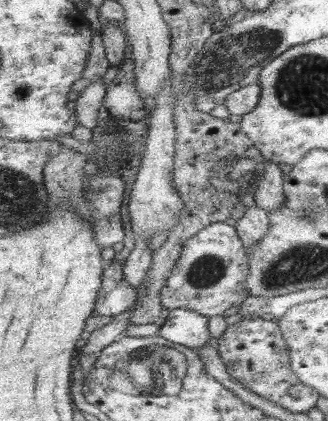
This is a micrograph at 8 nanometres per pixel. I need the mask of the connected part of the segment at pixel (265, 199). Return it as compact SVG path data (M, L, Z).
M268 159L266 172L258 182L258 188L252 201L268 213L283 207L286 202L284 183L283 171L279 169L279 165Z

